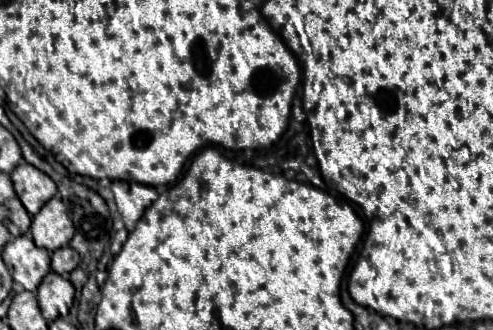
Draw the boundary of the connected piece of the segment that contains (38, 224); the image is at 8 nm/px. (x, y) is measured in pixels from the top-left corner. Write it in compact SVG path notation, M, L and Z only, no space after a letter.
M54 196L32 218L30 232L32 232L32 238L34 238L36 246L40 246L40 248L58 250L62 246L68 246L68 242L74 236L72 214L62 204L62 200L58 196Z

